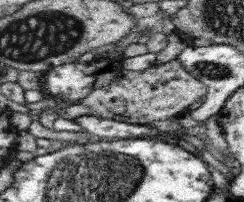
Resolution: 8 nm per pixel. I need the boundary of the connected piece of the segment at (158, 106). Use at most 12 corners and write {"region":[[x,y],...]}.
{"region":[[175,58],[125,69],[79,104],[147,125],[206,94]]}

